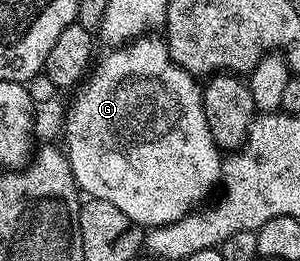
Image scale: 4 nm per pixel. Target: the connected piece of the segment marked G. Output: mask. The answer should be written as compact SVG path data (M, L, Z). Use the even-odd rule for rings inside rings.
M159 35L136 37L135 40L129 41L125 45L112 48L107 52L109 54L101 58L100 61L98 58L97 64L90 70L89 76L82 82L81 88L74 94L76 97L72 99L71 106L67 109L67 122L63 125L64 142L62 141L62 144L65 146L67 158L69 159L69 167L75 176L76 186L88 198L96 197L97 199L105 199L105 203L113 203L113 207L125 211L125 215L129 215L129 219L133 219L133 223L144 227L171 225L174 221L180 221L183 217L187 216L196 207L202 206L208 200L206 197L211 192L213 192L212 194L216 192L223 175L224 163L221 150L216 145L213 135L209 131L209 123L205 123L203 91L200 82L195 82L198 80L192 74L186 73L171 58L167 50L166 40L162 36L155 36Z

